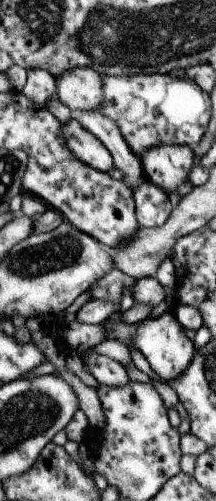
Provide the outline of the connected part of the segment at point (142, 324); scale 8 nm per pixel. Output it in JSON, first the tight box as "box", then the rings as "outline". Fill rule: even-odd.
{"box":[103,309,195,384],"outline":[[[172,309],[155,317],[148,316],[137,323],[128,324],[123,321],[121,312],[112,313],[103,322],[105,339],[123,341],[127,347],[136,349],[148,361],[152,370],[161,378],[160,382],[171,384],[189,365],[195,348],[193,340],[184,335],[183,326],[175,319]]]}

